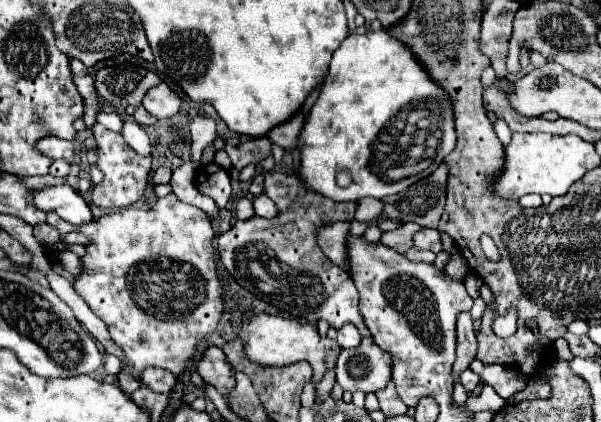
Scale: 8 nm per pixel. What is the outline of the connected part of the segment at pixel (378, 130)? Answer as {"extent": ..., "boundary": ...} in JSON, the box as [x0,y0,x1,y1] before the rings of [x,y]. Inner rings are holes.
{"extent":[298,30,456,202],"boundary":[[[370,30],[362,36],[350,34],[332,56],[330,76],[298,138],[298,148],[302,152],[300,176],[306,186],[336,202],[360,200],[366,196],[386,198],[430,176],[454,146],[456,130],[452,98],[448,98],[432,76],[428,76],[426,68],[420,66],[414,52],[404,42],[386,34],[386,30]],[[342,170],[352,174],[352,184],[346,188],[336,184],[336,174]]]}

